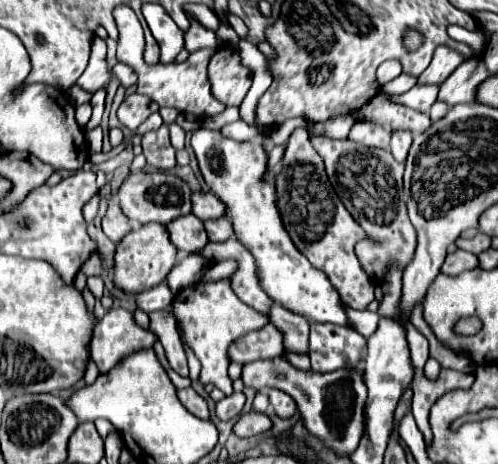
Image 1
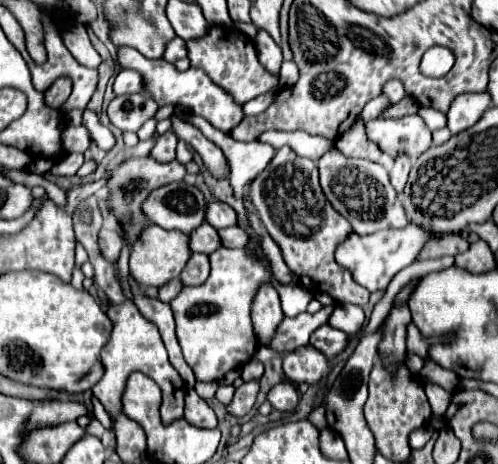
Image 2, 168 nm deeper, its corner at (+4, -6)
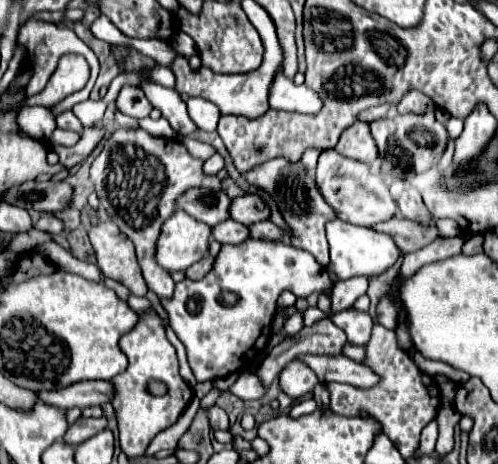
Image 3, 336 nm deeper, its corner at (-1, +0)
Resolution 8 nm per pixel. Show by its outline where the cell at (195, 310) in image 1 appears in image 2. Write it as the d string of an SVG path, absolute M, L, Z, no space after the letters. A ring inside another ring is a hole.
M220 247L209 255L209 261L210 277L206 279L206 283L202 283L198 287L184 287L184 291L180 291L180 295L170 301L170 307L172 307L174 319L176 319L176 337L182 347L186 363L192 367L194 375L196 375L196 381L222 379L228 371L238 369L246 361L252 359L252 355L258 349L258 339L254 335L252 321L250 321L250 303L256 293L256 287L270 281L270 265L264 259L262 251L260 251L258 259L252 259L246 255L244 249Z

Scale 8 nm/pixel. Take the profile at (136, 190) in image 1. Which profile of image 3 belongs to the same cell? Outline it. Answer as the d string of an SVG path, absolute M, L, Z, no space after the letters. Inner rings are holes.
M189 189L179 201L177 209L187 211L191 217L215 227L221 221L231 219L229 217L229 205L231 199L225 195L225 191L213 191L211 189Z

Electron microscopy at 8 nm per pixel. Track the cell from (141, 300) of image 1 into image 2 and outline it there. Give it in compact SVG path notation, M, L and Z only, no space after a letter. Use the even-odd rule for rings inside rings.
M172 279L172 281L168 281L164 287L160 287L160 291L158 291L158 297L156 297L156 299L160 299L160 301L168 303L168 301L172 301L172 299L180 293L180 289L182 289L180 279Z

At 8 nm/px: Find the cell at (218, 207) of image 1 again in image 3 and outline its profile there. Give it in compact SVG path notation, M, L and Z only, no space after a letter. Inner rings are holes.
M243 195L233 199L231 203L231 219L243 223L243 225L253 225L257 221L269 219L271 211L265 205L265 201L259 195Z

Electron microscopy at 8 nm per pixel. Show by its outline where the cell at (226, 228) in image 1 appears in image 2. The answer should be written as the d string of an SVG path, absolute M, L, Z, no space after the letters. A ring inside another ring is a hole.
M226 227L224 231L218 231L218 235L220 235L222 247L228 247L228 249L242 249L248 241L248 235L240 227Z

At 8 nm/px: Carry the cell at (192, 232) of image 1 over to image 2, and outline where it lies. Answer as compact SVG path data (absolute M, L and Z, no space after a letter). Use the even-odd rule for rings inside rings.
M202 223L200 227L196 227L196 231L192 231L188 235L188 247L192 253L206 253L210 255L212 251L216 251L220 247L220 239L214 227L210 227L208 223Z

